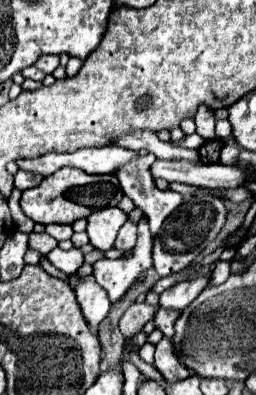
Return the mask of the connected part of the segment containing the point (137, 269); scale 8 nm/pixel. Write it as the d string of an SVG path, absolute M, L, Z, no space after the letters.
M140 218L138 222L138 242L132 258L128 260L98 260L92 264L92 276L108 292L108 298L116 302L132 282L152 266L152 236L148 230L148 220Z

